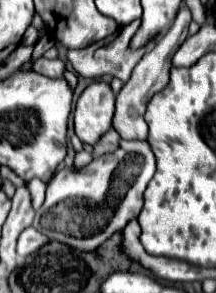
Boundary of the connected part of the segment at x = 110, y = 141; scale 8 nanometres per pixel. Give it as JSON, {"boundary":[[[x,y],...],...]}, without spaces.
{"boundary":[[[109,129],[109,131],[95,143],[95,147],[93,147],[93,159],[101,157],[101,155],[105,155],[105,153],[115,151],[117,145],[119,145],[119,135],[115,133],[115,129]]]}

